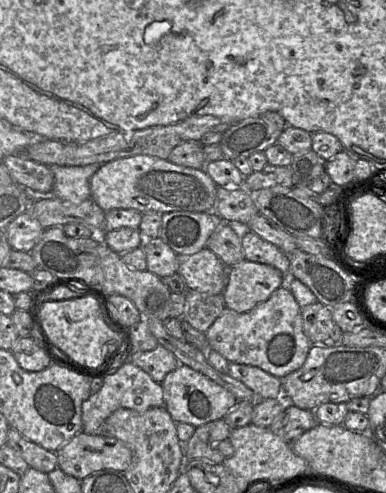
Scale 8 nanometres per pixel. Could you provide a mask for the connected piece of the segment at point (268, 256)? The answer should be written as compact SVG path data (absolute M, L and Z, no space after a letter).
M241 230L241 243L246 260L270 265L289 276L289 256L279 247L250 230Z

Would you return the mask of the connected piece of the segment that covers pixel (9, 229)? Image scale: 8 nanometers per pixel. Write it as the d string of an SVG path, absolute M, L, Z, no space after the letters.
M25 211L12 220L4 230L13 250L30 252L45 229L37 219Z

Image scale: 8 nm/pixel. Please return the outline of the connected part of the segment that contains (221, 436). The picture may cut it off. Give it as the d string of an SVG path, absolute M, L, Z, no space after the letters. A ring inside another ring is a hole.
M224 419L196 427L192 437L184 444L186 459L222 463L234 453L234 447L230 441L231 431Z

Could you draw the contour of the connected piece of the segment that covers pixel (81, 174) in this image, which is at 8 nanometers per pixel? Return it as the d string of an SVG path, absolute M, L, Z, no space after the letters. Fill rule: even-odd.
M47 165L54 175L54 185L51 191L53 197L75 204L91 198L90 178L101 165Z

